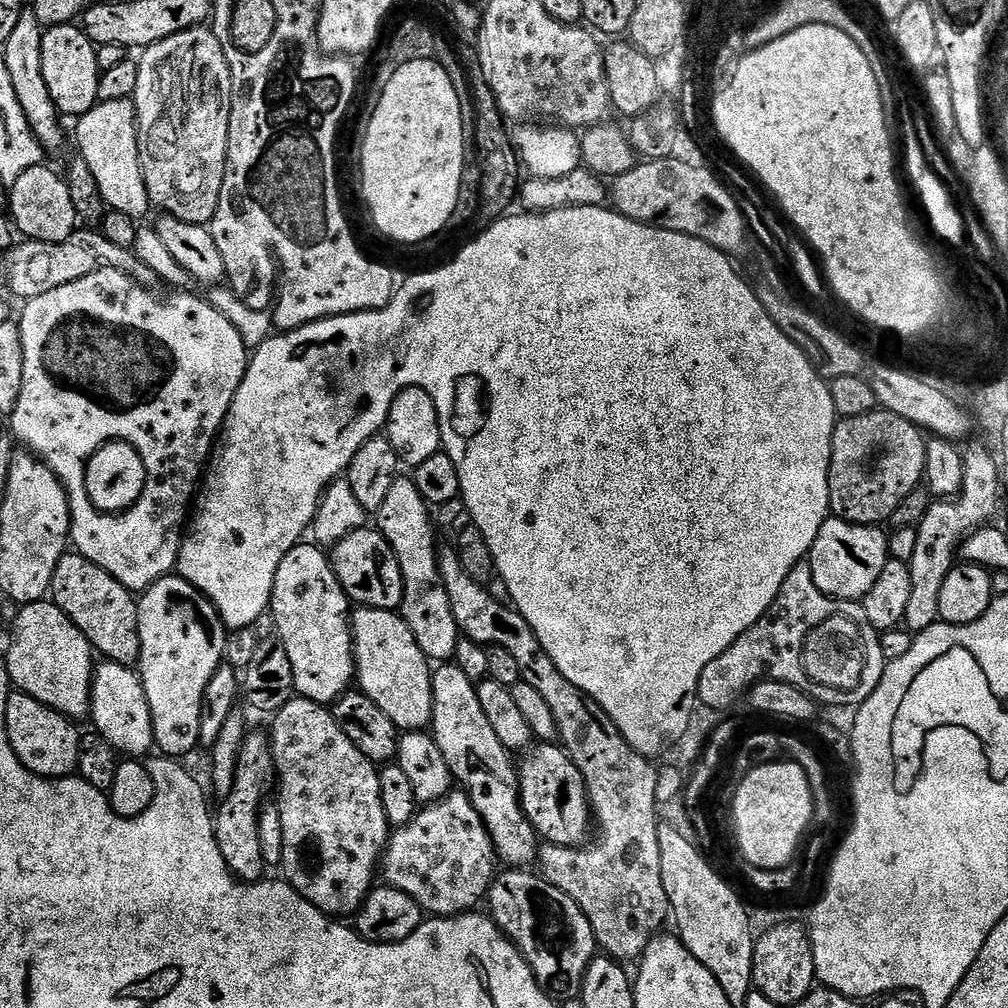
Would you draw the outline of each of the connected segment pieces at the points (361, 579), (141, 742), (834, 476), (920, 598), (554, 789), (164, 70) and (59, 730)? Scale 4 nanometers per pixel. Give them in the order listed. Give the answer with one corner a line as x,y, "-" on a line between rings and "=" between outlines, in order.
365,526
346,534
331,549
332,569
353,605
362,608
381,608
387,612
397,611
402,602
402,570
394,550
379,530
=
111,662
101,663
95,665
92,677
91,727
117,753
128,758
144,758
148,751
153,751
156,739
146,690
140,683
137,669
=
875,410
860,417
841,419
832,435
832,457
828,463
831,515
849,520
851,524
880,526
891,521
894,510
898,510
898,502
921,487
924,469
928,466
927,449
925,433
893,412
=
971,444
962,452
964,473
960,491
951,498
929,503
928,513
915,527
918,543
914,545
914,558
907,563
910,570
910,598
903,622
903,627
913,634
924,632
939,621
938,594
942,591
942,582
946,582
946,574
954,566
954,557
960,551
961,542
969,532
975,532
991,521
988,519
995,514
996,503
1000,500
1000,472
996,469
995,458
982,445
=
554,742
537,743
524,758
518,764
520,805
537,837
549,844
557,844
559,848
581,847
589,839
594,821
588,791
578,766
574,766
568,753
=
197,26
182,30
170,38
162,38
158,42
154,42
149,48
145,48
139,53
138,63
140,69
138,70
138,86
136,87
134,103
136,105
138,135
141,139
140,169
142,170
144,185
148,191
149,205
153,209
161,208
159,210
161,213
178,218
182,222
203,224
205,226
211,225
214,214
218,210
218,198
220,197
222,182
224,181
226,166
228,165
228,131
230,130
230,110
232,109
232,75
230,74
230,66
226,62
226,54
222,50
222,46
212,32
211,27
=
19,690
9,691
6,702
6,730
10,746
22,766
26,766
26,770
36,776
58,780
71,777
77,771
82,732
72,724
75,723
69,717
58,714
58,710
42,706
38,698
30,698
30,694

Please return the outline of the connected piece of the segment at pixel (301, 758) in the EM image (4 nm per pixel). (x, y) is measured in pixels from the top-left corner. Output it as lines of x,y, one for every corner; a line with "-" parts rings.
297,695
290,702
286,702
286,706
282,706
282,710
275,712
271,720
272,732
270,731
270,743
272,745
272,762
274,765
274,776
278,781
278,788
280,784
278,807
282,814
283,879
287,880
291,888
298,890
298,894
302,894
302,898
306,898
306,902
318,906
318,910
322,910
326,915
333,918
351,917
360,911
360,905
363,904
364,899
366,899
369,892
372,891
374,887
374,881
372,881
372,879
374,879
375,876
377,879
378,869
382,864
384,849
388,847
390,825
386,818
386,810
382,810
382,790
380,789
380,773
377,765
368,760
366,754
362,754
362,750
358,750
358,746
354,746
354,742
350,742
350,738
346,738
346,734
342,734
338,722
332,717
331,711
329,711
325,705
314,702
313,700
308,700
302,695

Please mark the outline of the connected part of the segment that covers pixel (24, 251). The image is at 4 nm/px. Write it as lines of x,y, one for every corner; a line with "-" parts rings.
100,230
74,231
66,242
38,242
24,238
3,253
4,276
8,279
9,290
20,302
42,298
42,294
50,294
50,290
58,290
58,286
70,286
70,282
94,274
97,268
117,268
145,288
155,289
159,274
136,254
133,249
114,246
114,242
110,242

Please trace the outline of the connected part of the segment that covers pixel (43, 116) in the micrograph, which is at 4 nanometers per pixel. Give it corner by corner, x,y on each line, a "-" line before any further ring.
24,10
18,19
18,26
11,32
10,38
2,45
2,59
10,70
11,84
17,95
17,104
26,114
30,130
41,144
45,153
52,154
64,144
64,128
62,117
54,106
54,98
50,98
50,90
46,87
46,78
42,74
42,38
45,29
38,22
31,10

